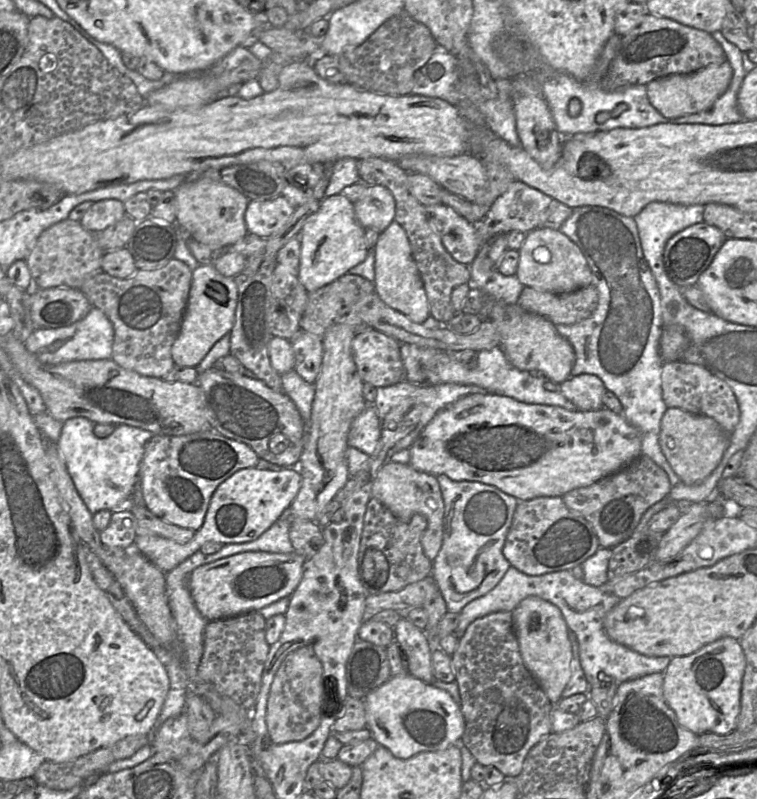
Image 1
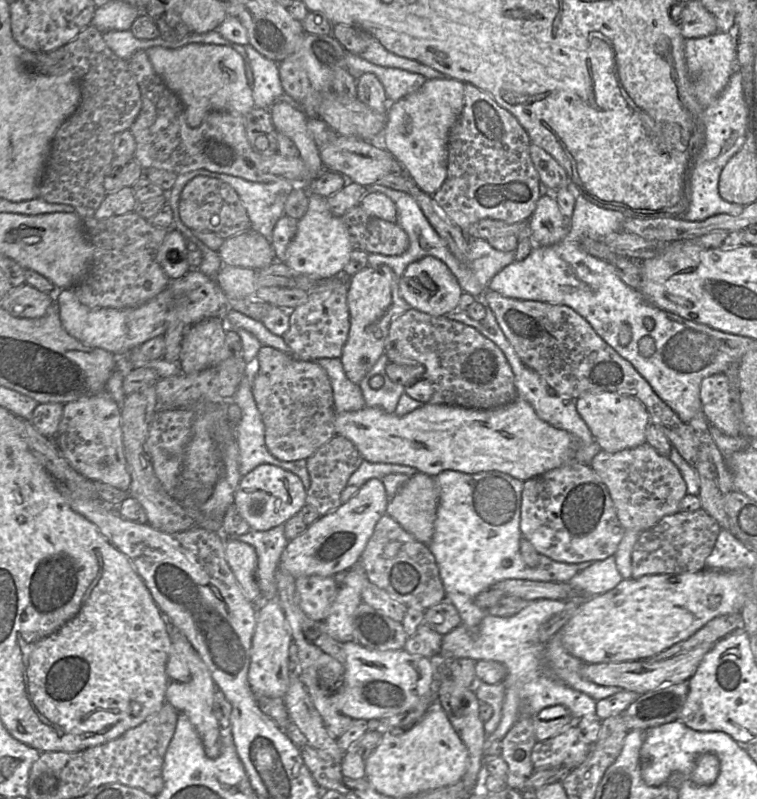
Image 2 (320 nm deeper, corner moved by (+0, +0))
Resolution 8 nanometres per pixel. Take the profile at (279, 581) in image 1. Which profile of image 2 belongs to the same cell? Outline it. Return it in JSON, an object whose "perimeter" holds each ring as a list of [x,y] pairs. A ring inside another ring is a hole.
{"perimeter":[[[381,479],[368,480],[347,502],[342,503],[336,510],[320,516],[302,534],[290,540],[281,554],[279,569],[296,579],[311,575],[342,576],[342,572],[360,562],[375,525],[386,514],[389,500]]]}

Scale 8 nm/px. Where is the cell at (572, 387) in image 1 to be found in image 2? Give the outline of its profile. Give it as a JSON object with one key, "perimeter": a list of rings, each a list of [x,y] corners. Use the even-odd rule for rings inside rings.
{"perimeter":[[[619,392],[587,394],[575,399],[576,409],[602,450],[618,452],[645,443],[649,414],[636,397]]]}

